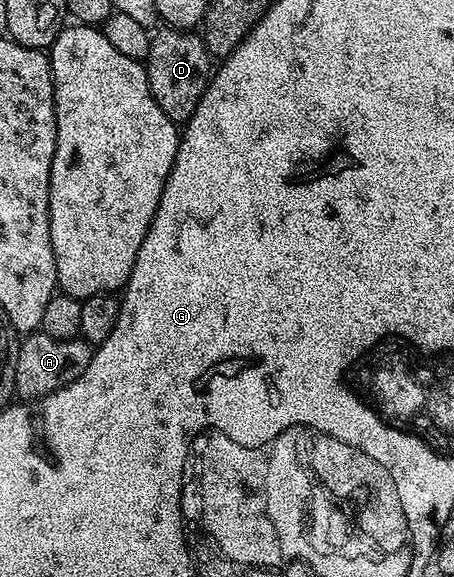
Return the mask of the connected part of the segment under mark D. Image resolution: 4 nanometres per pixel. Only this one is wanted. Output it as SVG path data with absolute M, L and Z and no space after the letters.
M164 28L160 35L157 33L152 39L146 69L150 92L158 108L162 108L162 112L166 112L172 122L183 124L192 115L194 108L198 108L198 100L206 92L214 73L214 59L199 33Z

